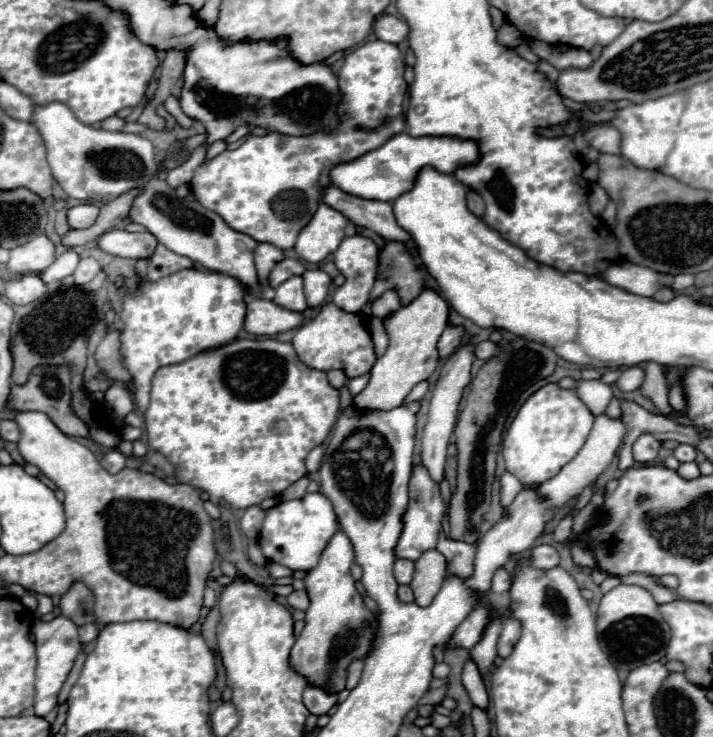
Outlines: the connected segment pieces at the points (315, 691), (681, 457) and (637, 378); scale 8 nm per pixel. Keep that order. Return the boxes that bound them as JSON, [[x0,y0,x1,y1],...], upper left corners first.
[[303,684,337,716],[673,444,697,462],[617,366,645,392]]

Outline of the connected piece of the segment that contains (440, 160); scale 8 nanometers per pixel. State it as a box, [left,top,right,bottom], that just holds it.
[331,132,481,202]

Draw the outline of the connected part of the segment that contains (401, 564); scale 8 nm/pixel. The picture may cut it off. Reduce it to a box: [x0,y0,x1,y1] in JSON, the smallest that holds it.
[395,560,413,584]

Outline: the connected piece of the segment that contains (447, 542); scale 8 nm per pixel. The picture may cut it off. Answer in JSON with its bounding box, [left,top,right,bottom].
[437,532,475,578]

